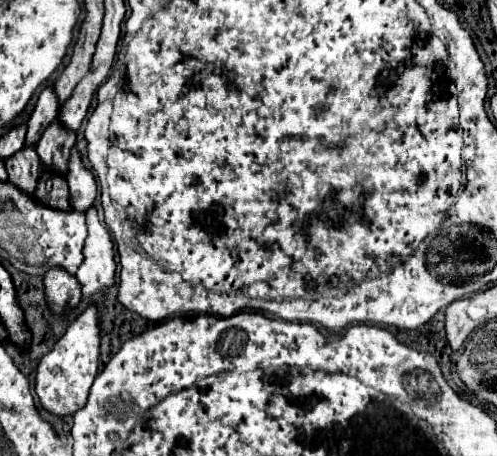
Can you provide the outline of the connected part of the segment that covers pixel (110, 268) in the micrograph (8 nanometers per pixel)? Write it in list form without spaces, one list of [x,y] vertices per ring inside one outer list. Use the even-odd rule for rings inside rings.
[[[90,207],[86,211],[86,225],[88,225],[88,237],[82,251],[84,261],[76,271],[76,277],[82,283],[84,297],[110,287],[114,283],[114,271],[116,271],[114,245],[108,229],[98,219],[96,207]]]

